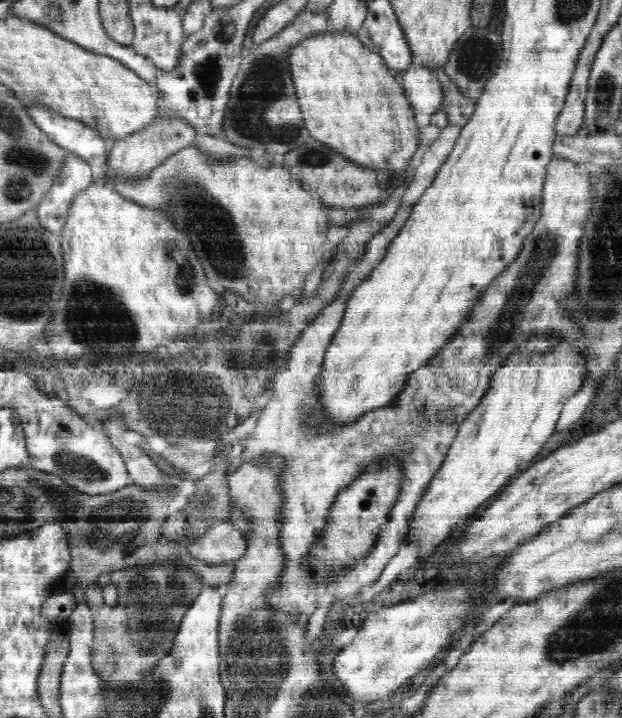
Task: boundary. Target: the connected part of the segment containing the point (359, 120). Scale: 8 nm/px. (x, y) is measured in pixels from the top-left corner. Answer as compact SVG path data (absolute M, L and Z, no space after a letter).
M320 32L298 42L288 54L290 74L305 128L312 139L322 142L336 153L362 168L403 178L408 163L419 148L419 128L415 113L403 95L403 87L390 74L384 59L364 46L357 35L346 32Z

